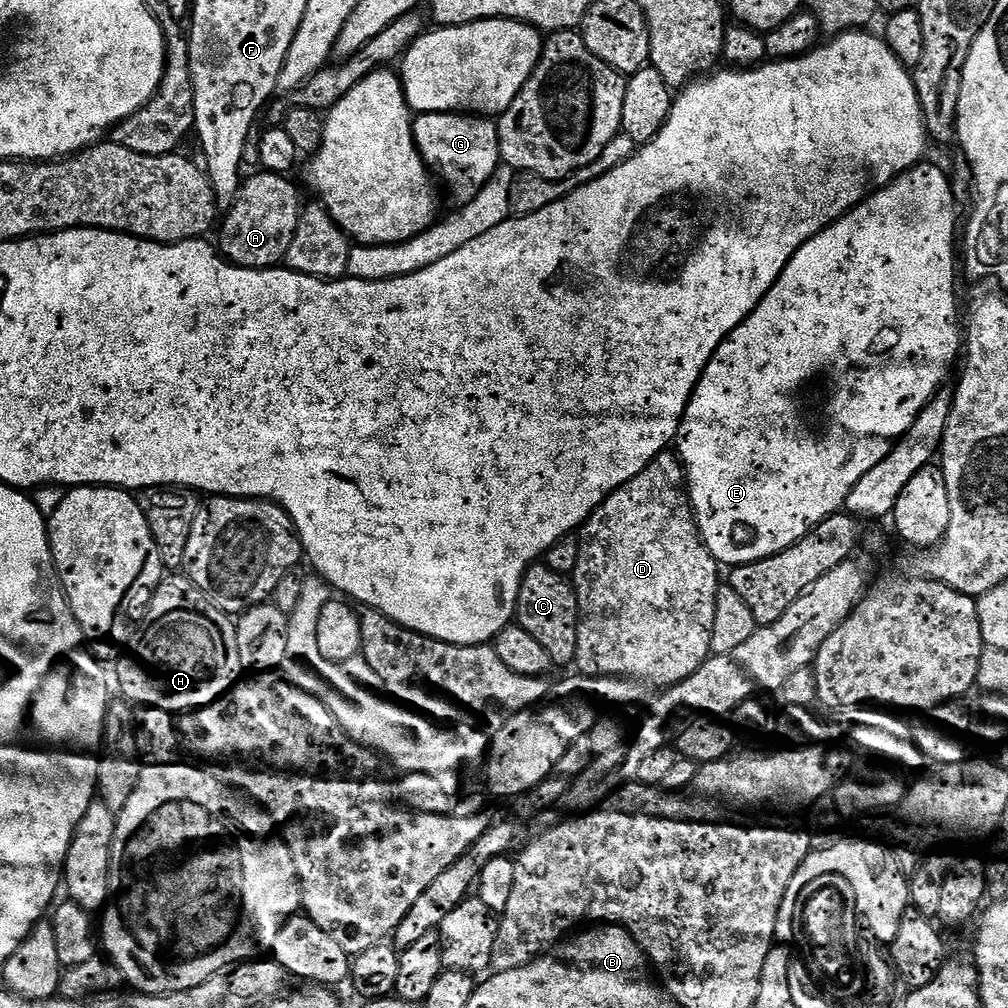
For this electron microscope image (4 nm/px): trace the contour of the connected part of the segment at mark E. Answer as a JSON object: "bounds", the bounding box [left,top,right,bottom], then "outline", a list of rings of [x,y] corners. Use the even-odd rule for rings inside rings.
{"bounds":[674,162,962,566],"outline":[[[921,162],[896,177],[891,184],[875,189],[852,211],[806,241],[790,258],[778,282],[774,282],[770,291],[760,299],[760,305],[728,335],[727,340],[720,343],[692,391],[674,448],[684,466],[686,491],[692,511],[696,513],[700,536],[721,565],[739,566],[770,558],[797,544],[826,517],[841,511],[858,478],[874,470],[874,466],[888,456],[893,443],[914,426],[921,410],[945,387],[947,380],[944,379],[956,355],[958,360],[962,352],[962,308],[956,305],[956,264],[958,268],[956,196],[952,193],[952,184],[942,169]]]}

